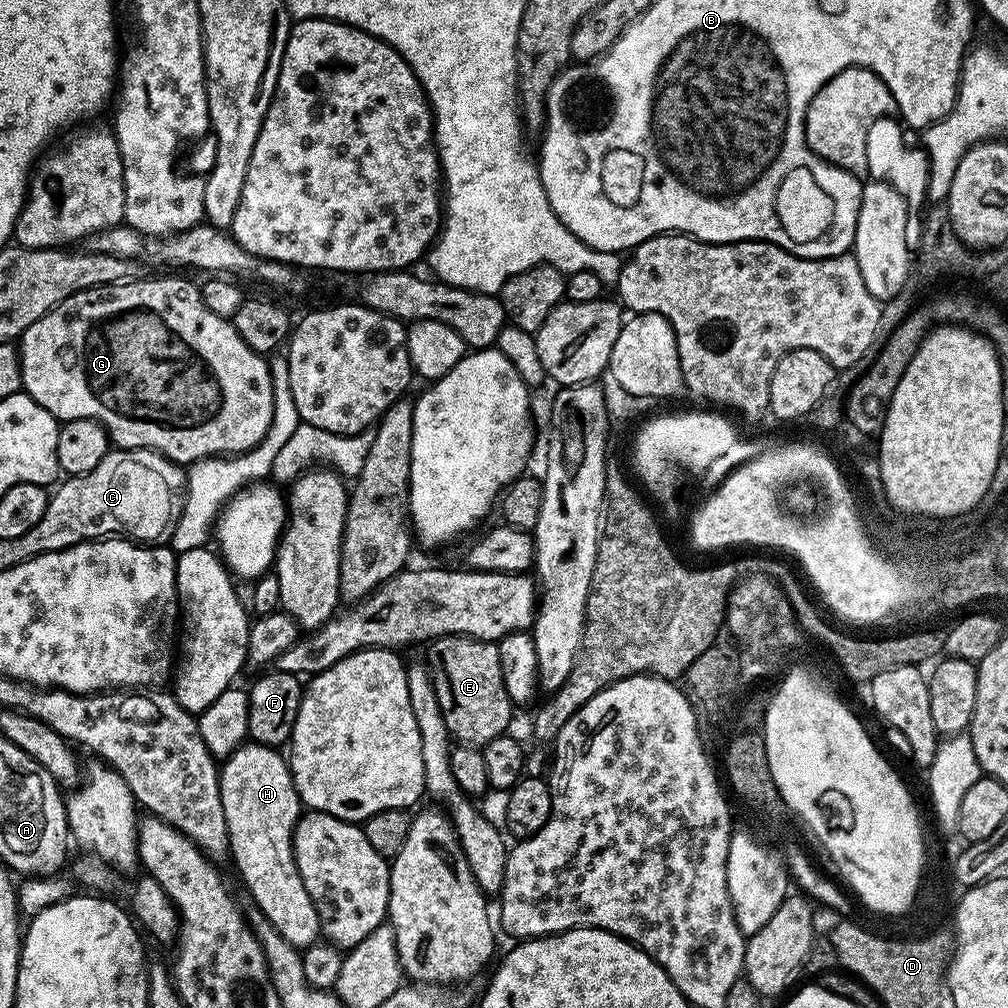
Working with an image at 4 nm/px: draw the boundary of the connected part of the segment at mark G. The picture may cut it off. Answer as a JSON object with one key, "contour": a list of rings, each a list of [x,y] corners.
{"contour":[[[156,276],[153,280],[141,278],[128,280],[124,284],[98,286],[85,292],[74,294],[63,300],[56,308],[52,308],[34,326],[30,326],[20,336],[18,351],[20,353],[20,373],[22,388],[38,406],[42,406],[57,421],[90,418],[108,429],[109,441],[117,448],[149,448],[161,452],[168,460],[181,466],[193,464],[196,460],[220,458],[225,454],[248,452],[262,442],[266,430],[274,416],[274,386],[272,385],[272,369],[269,361],[261,353],[250,350],[246,342],[242,342],[242,334],[234,330],[231,320],[218,318],[218,314],[210,314],[206,302],[202,302],[199,287],[180,276]]]}

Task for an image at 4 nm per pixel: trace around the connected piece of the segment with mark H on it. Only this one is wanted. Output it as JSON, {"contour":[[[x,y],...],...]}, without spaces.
{"contour":[[[245,742],[235,752],[226,757],[219,765],[220,793],[222,794],[222,810],[226,814],[226,830],[228,831],[228,850],[230,860],[236,863],[248,892],[252,895],[251,903],[260,909],[261,914],[298,949],[309,948],[321,939],[320,915],[302,882],[302,874],[298,874],[298,866],[292,849],[292,835],[296,823],[302,815],[300,795],[294,786],[292,769],[275,747],[255,742]]]}

